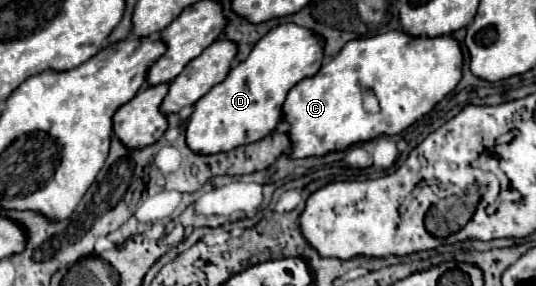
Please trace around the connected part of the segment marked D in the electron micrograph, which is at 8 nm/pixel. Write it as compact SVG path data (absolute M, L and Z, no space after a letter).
M293 24L273 28L253 46L247 60L231 68L223 82L195 102L185 130L187 146L195 154L219 154L265 138L281 122L281 106L287 92L303 78L315 76L321 60L321 42L309 30Z

